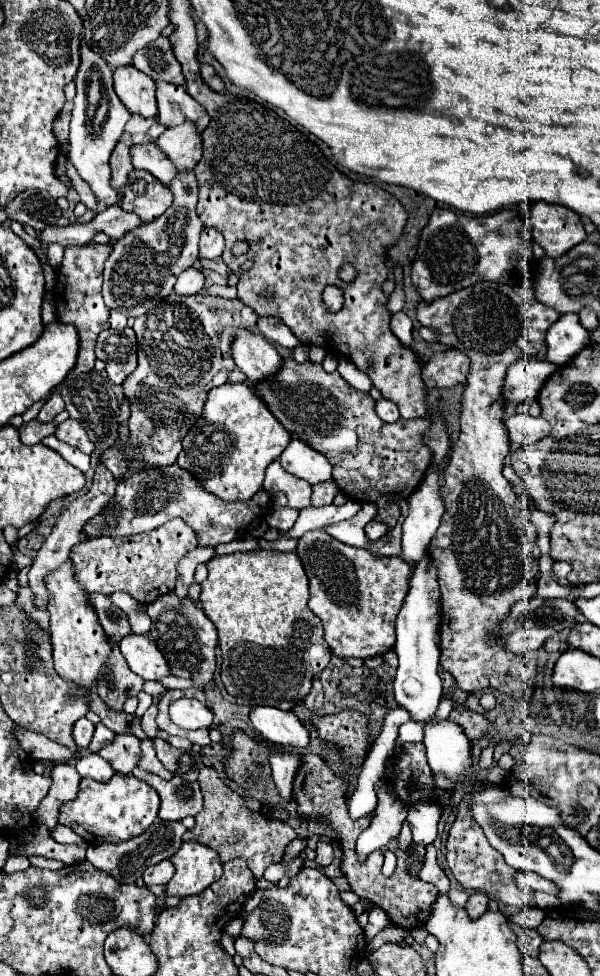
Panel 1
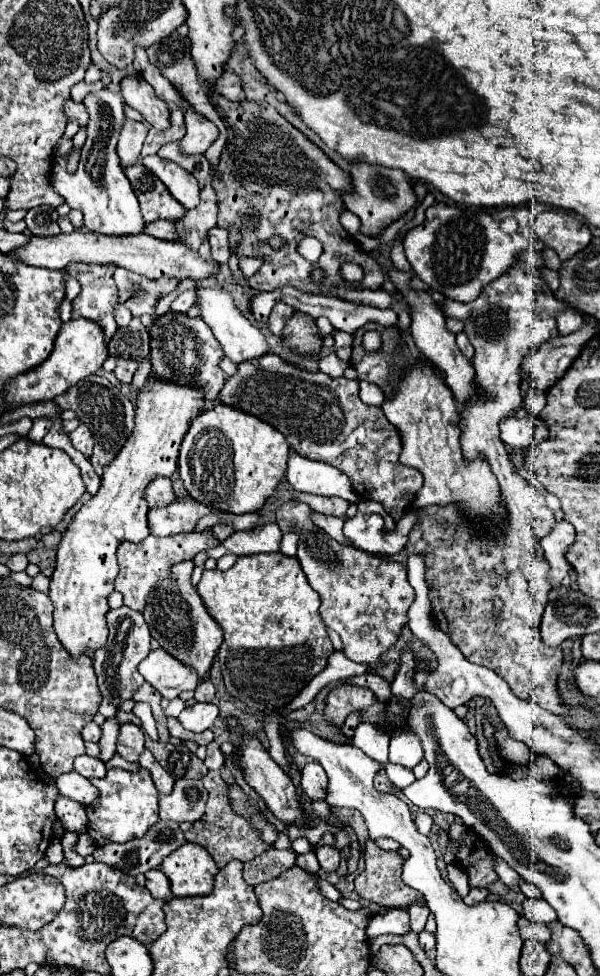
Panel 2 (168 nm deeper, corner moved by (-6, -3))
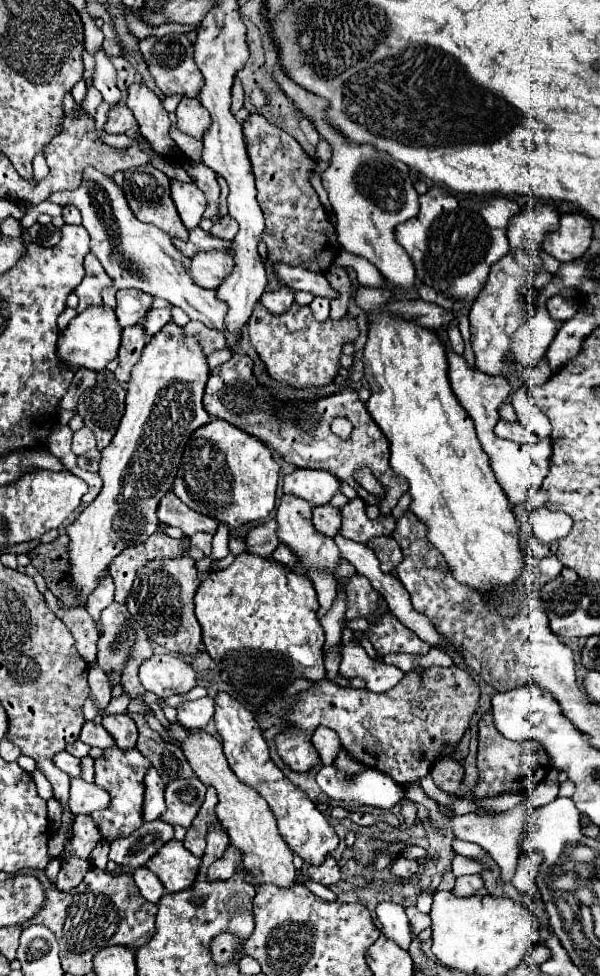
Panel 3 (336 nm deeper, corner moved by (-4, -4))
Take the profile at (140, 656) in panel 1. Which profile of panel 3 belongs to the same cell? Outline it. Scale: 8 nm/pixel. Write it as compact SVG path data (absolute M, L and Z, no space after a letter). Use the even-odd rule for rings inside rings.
M157 654L145 660L139 668L139 678L145 690L159 698L189 692L197 684L195 670L183 658L173 654Z

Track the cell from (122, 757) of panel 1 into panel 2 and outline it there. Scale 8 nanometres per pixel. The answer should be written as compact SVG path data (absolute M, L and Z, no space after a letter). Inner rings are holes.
M123 723L119 729L117 753L127 761L137 761L143 749L143 731L133 723Z

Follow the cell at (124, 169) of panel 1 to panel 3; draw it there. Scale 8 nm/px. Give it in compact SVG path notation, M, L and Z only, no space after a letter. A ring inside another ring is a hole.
M125 104L111 106L109 118L107 118L107 124L105 124L105 130L109 134L127 134L135 126L137 126L137 120L133 118L133 112Z

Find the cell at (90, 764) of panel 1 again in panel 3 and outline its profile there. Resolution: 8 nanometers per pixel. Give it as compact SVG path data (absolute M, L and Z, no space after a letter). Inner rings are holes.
M61 752L59 756L55 756L55 764L59 764L59 768L67 772L71 778L81 776L81 760L71 756L69 752Z

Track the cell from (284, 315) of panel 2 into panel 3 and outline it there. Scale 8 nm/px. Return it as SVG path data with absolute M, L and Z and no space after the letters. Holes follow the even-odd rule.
M283 288L279 292L263 292L261 302L263 302L263 306L271 314L279 316L279 314L283 314L283 312L287 312L291 308L291 304L293 304L293 292L289 288Z

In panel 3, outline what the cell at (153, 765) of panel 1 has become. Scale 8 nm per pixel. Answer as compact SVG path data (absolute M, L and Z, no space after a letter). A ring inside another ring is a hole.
M151 766L145 774L145 802L143 802L143 818L157 820L165 812L165 782L159 772Z

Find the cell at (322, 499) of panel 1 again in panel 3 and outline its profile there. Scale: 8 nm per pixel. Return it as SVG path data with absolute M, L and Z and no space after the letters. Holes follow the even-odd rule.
M331 504L315 506L313 508L313 524L319 532L327 536L335 536L341 528L341 510Z

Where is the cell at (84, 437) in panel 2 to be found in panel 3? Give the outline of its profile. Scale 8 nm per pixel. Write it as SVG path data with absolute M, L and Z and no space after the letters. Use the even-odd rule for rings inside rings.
M81 428L73 434L73 452L77 456L81 456L81 454L93 450L93 448L95 448L95 436L89 428Z

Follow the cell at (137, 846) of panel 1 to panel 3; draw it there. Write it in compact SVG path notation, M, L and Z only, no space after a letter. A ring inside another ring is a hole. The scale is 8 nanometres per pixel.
M163 820L145 822L131 836L111 842L109 860L121 866L129 866L131 870L137 870L145 866L169 840L173 840L171 824Z

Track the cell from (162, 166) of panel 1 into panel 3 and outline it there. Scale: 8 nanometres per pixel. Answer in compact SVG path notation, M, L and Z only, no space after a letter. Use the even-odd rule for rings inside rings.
M171 178L171 196L187 230L199 226L207 204L205 194L193 182L181 182Z

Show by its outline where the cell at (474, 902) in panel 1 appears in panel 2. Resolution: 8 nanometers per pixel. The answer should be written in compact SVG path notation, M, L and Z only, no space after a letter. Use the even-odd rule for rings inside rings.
M471 887L471 889L469 889L469 895L463 897L463 901L465 901L467 905L475 905L475 903L485 901L487 895L489 895L489 891L485 891L485 887Z

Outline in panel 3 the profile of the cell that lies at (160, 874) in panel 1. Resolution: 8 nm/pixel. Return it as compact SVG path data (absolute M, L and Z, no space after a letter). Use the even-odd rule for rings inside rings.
M145 866L143 868L137 868L135 874L133 874L133 880L139 886L139 892L141 892L141 896L145 900L157 904L163 898L165 888L163 888L163 884L159 882L159 878L149 868L145 868Z

